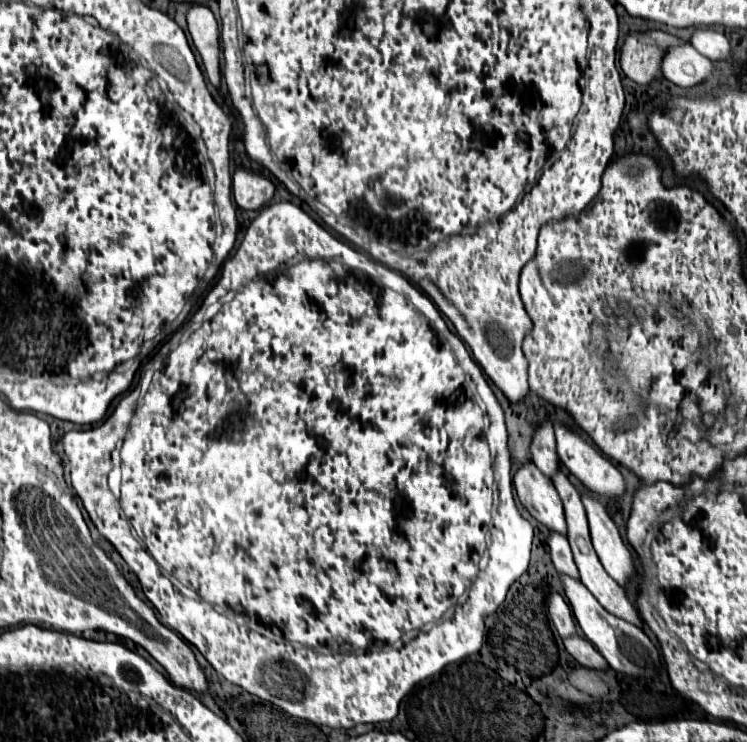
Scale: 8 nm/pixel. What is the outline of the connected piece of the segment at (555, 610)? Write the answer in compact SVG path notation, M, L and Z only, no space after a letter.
M551 594L551 598L549 598L549 616L551 616L561 638L571 638L577 634L571 608L567 606L567 602L559 594Z

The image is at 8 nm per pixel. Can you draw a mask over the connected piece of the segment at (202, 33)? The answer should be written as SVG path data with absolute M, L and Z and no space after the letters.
M203 4L189 6L187 12L187 24L193 38L193 44L197 52L201 54L201 60L205 64L205 72L209 82L219 88L221 86L221 44L219 44L219 24L213 16L213 12Z

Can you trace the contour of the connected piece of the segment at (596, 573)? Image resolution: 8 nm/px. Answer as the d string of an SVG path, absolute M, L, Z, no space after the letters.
M557 472L557 476L553 476L553 484L563 500L563 506L565 506L565 516L567 516L567 528L569 528L569 544L571 544L571 550L573 550L573 556L575 556L575 564L579 568L579 574L581 574L581 582L587 586L587 590L597 598L597 602L607 610L611 612L613 616L617 618L623 618L631 624L635 624L637 628L643 628L643 620L637 612L637 608L629 602L625 590L605 572L605 568L601 566L593 546L591 546L591 538L589 538L589 526L587 526L587 516L585 516L585 508L583 508L583 502L581 502L581 496L579 492L573 488L573 484L567 480L567 476L563 472Z

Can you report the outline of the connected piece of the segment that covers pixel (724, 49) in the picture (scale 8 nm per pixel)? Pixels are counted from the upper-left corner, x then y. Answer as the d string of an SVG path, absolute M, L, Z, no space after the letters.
M701 28L691 36L691 46L701 52L705 58L713 60L713 62L721 62L721 60L729 60L731 58L731 44L729 40L711 28Z

